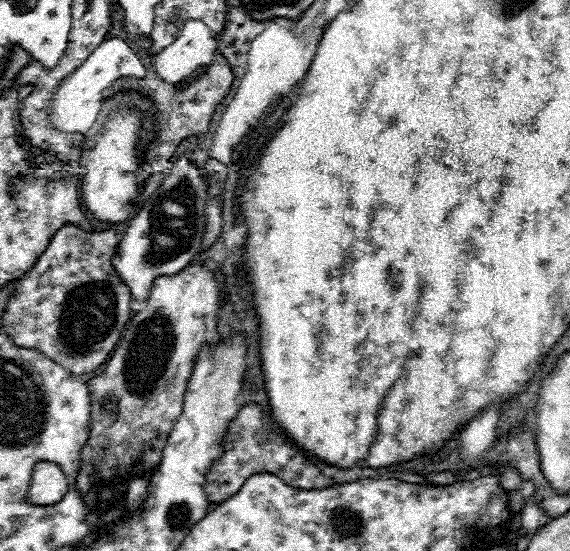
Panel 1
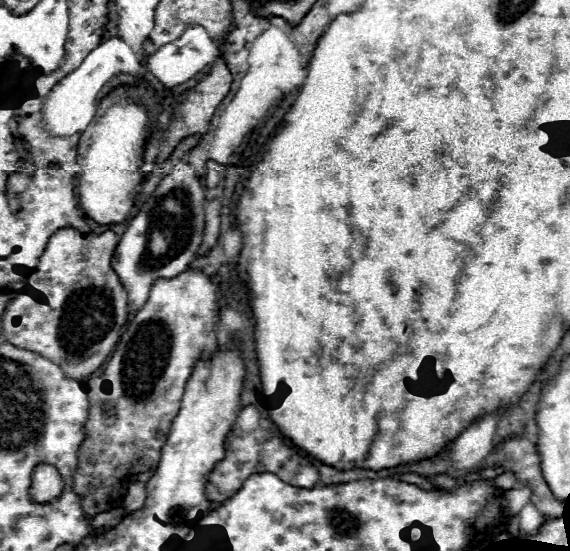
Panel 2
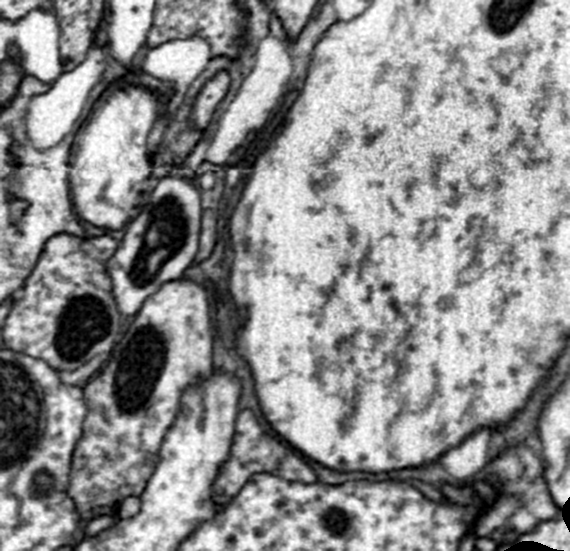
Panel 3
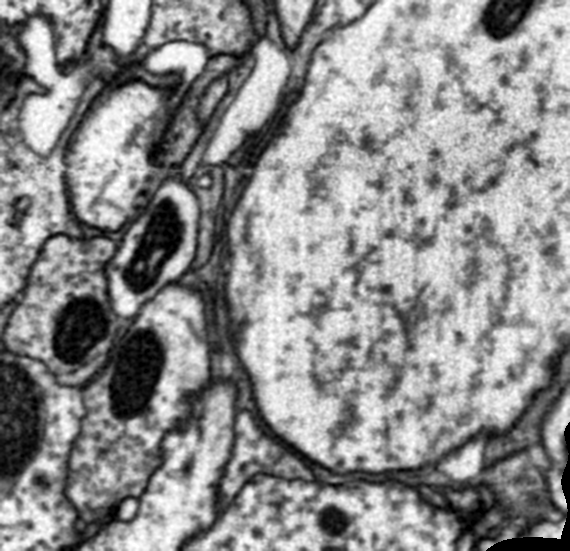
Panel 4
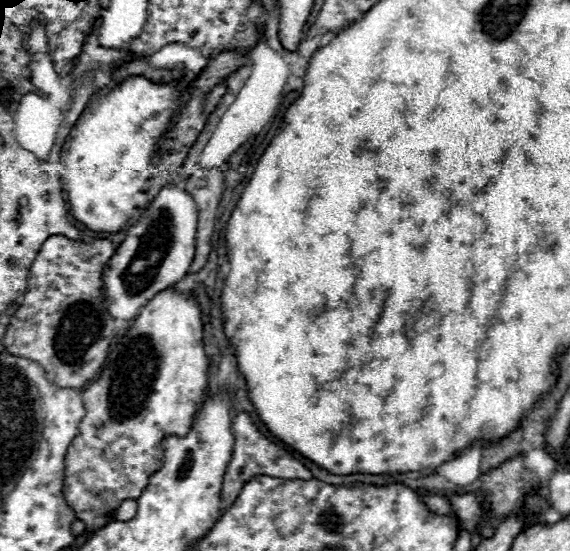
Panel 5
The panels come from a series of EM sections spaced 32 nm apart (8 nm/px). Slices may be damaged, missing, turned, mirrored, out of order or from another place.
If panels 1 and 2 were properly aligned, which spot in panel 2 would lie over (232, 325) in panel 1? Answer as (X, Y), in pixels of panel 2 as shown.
(232, 325)

